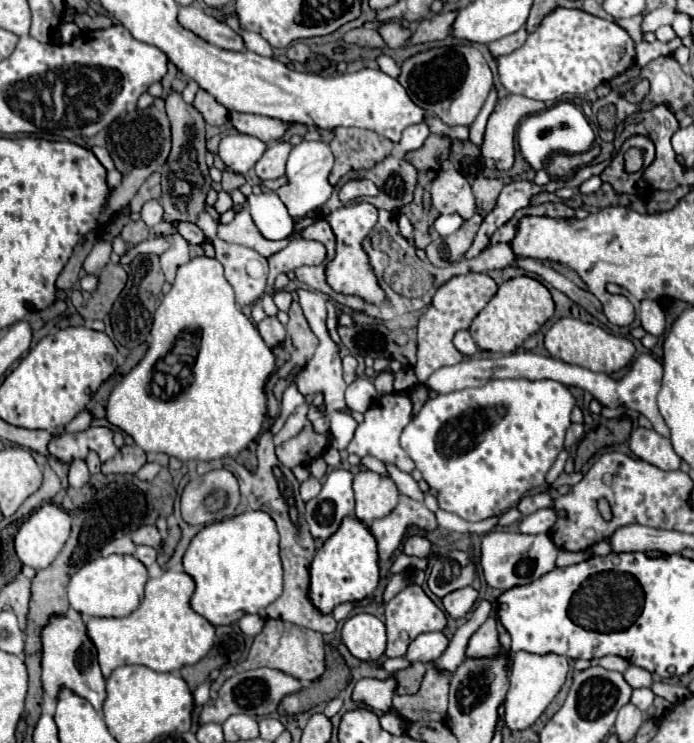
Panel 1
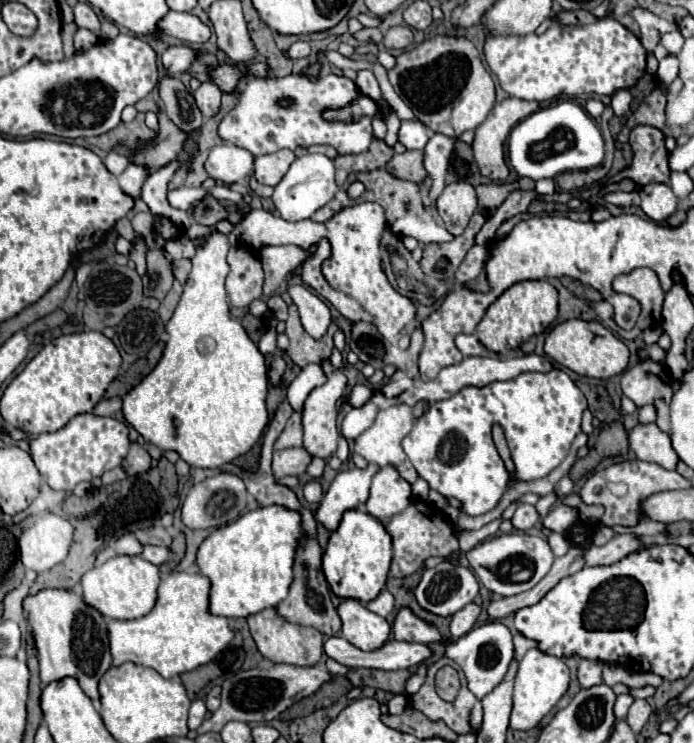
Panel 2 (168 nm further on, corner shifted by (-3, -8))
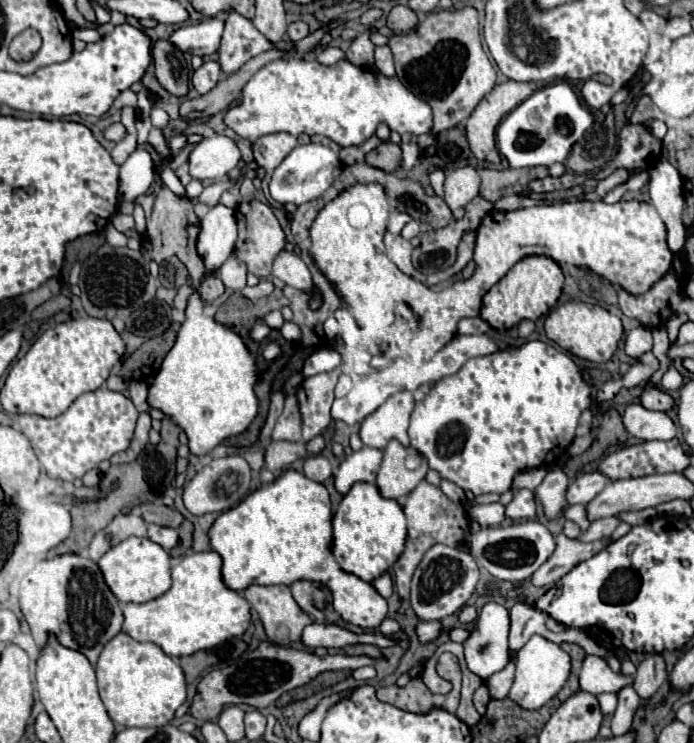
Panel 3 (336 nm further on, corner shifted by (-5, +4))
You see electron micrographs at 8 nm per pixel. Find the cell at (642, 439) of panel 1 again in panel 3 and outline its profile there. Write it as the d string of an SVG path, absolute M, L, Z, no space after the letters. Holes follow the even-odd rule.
M630 404L624 412L626 430L638 440L674 440L678 430L666 412L646 410L642 404Z

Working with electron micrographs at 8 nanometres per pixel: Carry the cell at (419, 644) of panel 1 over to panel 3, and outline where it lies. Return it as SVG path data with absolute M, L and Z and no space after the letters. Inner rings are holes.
M310 624L310 626L306 626L302 632L302 642L312 648L324 646L324 648L338 648L338 650L344 646L350 646L350 644L372 644L378 648L390 648L390 646L398 644L396 638L388 638L380 632L378 634L374 634L374 632L356 634L356 632L350 632L350 630L336 626L336 624Z

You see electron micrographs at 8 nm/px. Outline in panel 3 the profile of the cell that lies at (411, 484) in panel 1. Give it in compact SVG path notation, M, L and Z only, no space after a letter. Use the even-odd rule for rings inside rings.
M364 446L362 450L354 452L352 456L340 462L338 472L334 476L334 488L338 490L338 494L344 496L356 482L374 484L380 462L382 462L382 452Z

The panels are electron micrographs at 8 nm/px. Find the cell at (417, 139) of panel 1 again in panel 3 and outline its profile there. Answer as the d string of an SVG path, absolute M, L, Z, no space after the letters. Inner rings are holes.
M288 56L288 60L280 58L260 68L242 88L240 102L228 108L228 112L224 114L224 124L248 142L256 142L266 134L288 132L292 136L322 134L332 138L338 146L356 146L376 132L378 122L386 122L390 130L398 134L408 132L420 136L432 128L432 110L428 108L428 104L424 104L424 100L416 100L416 96L412 96L412 92L408 92L396 78L372 74L370 70L358 68L348 60L340 60L336 66L322 66L316 60L306 62L296 56Z

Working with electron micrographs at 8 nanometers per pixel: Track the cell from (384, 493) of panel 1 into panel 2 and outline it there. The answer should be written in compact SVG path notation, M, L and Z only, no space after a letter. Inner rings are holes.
M384 466L372 480L366 512L382 522L402 512L412 502L412 486L394 466Z

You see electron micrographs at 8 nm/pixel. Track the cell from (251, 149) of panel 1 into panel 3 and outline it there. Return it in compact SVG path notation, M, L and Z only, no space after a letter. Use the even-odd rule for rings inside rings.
M214 134L198 142L190 154L190 174L198 180L224 178L238 166L242 154L236 142L224 134Z

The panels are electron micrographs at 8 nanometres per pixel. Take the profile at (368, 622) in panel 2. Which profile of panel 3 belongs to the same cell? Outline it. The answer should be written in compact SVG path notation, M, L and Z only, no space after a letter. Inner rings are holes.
M296 470L284 472L272 484L248 494L236 508L222 512L212 524L210 548L222 556L226 588L244 592L248 586L292 584L296 580L322 582L334 596L334 608L344 622L376 630L386 618L386 600L370 582L338 568L332 552L332 506L328 490Z

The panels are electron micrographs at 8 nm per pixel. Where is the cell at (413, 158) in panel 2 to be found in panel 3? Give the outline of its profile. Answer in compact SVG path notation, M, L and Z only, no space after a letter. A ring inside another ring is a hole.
M382 142L366 156L366 162L370 166L382 168L384 172L398 172L402 166L402 148L392 142Z

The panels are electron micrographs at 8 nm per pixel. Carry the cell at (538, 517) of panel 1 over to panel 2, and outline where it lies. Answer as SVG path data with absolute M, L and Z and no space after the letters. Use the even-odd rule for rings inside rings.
M558 504L546 518L542 518L542 524L554 532L568 530L578 520L578 510L572 506Z

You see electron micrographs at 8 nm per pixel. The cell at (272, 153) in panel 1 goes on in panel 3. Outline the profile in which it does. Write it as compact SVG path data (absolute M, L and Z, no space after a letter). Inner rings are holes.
M286 132L262 136L254 142L254 160L262 170L272 172L284 160L284 156L288 156L288 152L296 148L296 144L296 138Z

